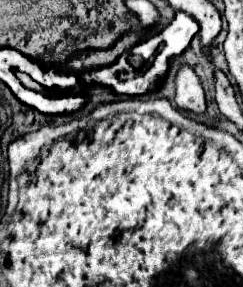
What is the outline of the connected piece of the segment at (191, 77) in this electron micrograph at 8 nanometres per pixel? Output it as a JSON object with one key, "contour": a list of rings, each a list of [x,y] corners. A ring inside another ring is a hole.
{"contour":[[[182,64],[178,68],[174,82],[176,82],[174,102],[178,108],[190,110],[196,114],[206,112],[206,100],[204,100],[204,90],[200,84],[200,78],[188,64]]]}

